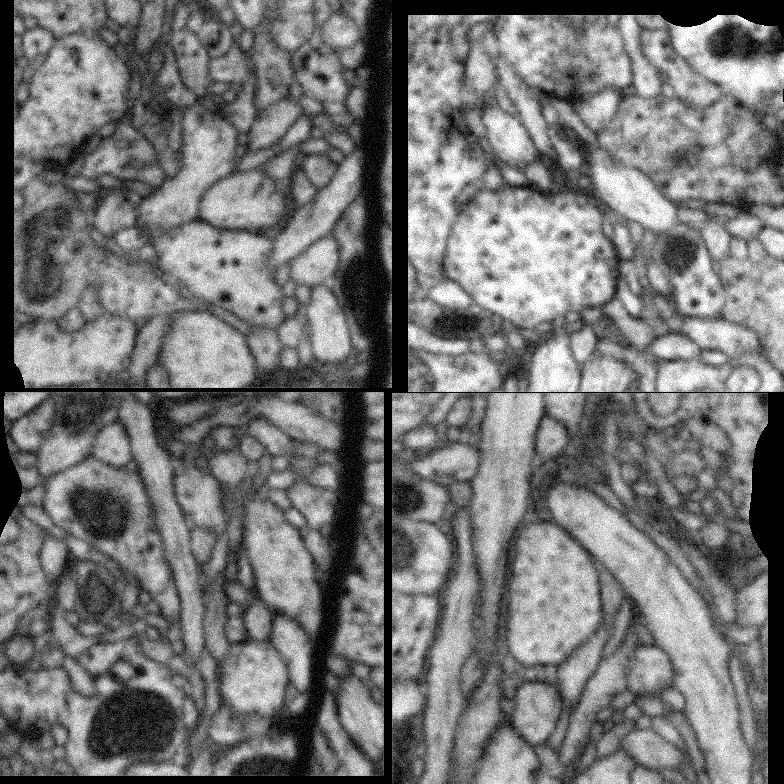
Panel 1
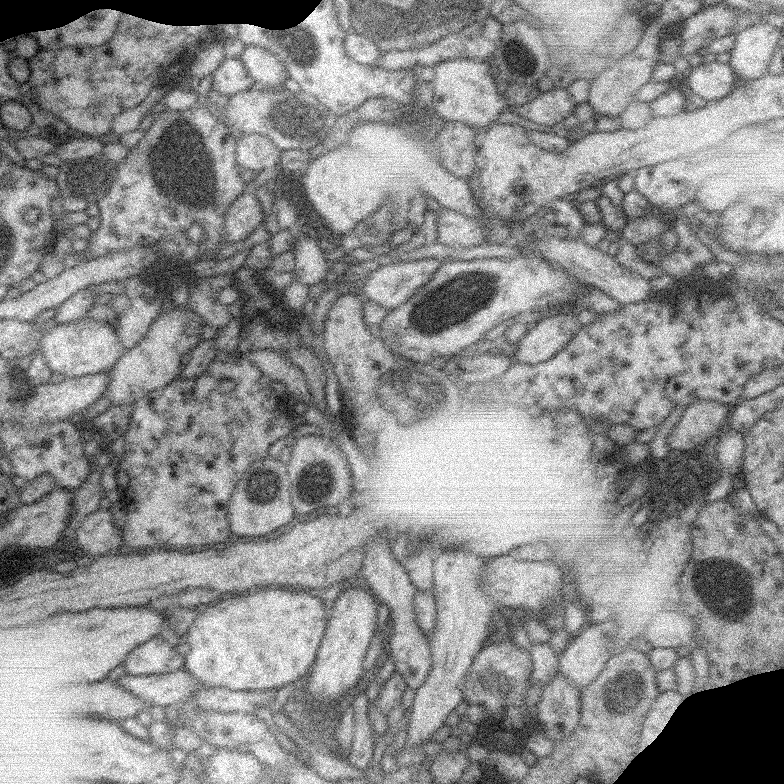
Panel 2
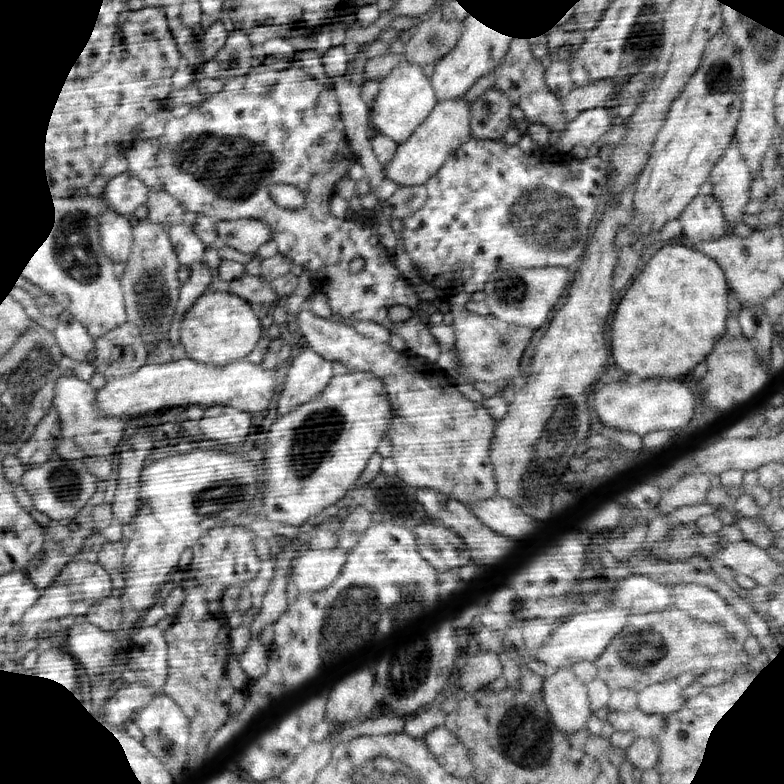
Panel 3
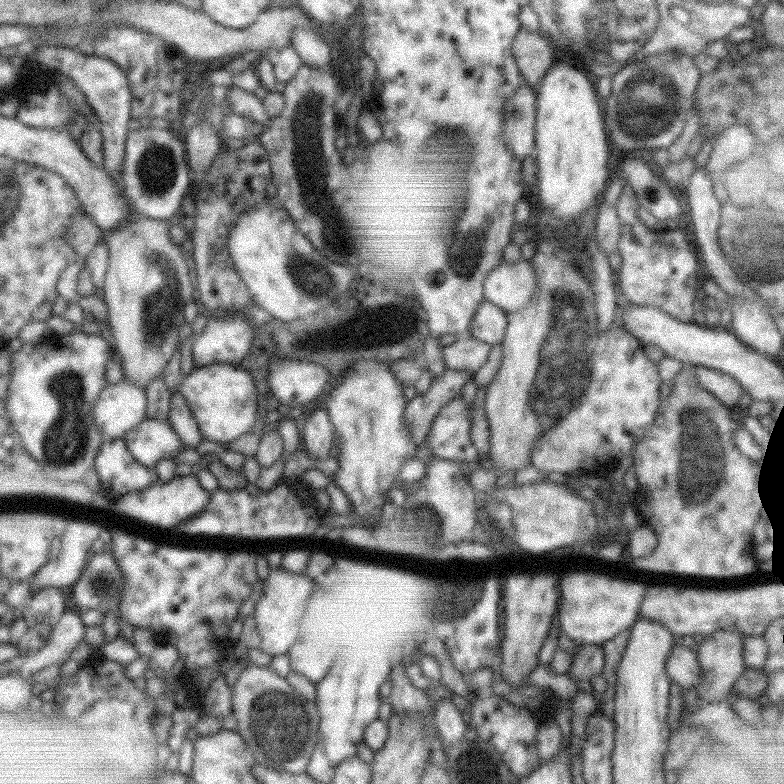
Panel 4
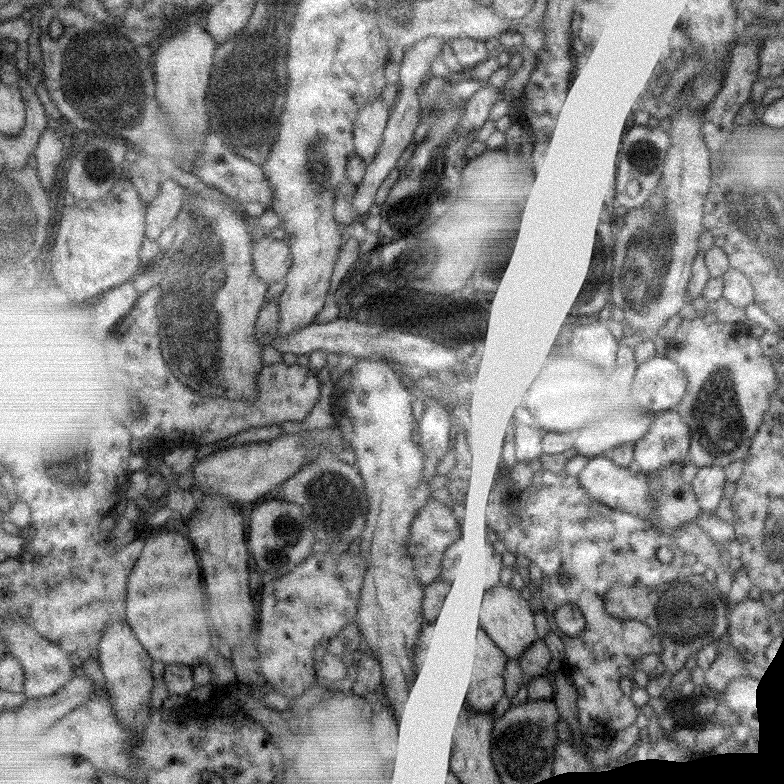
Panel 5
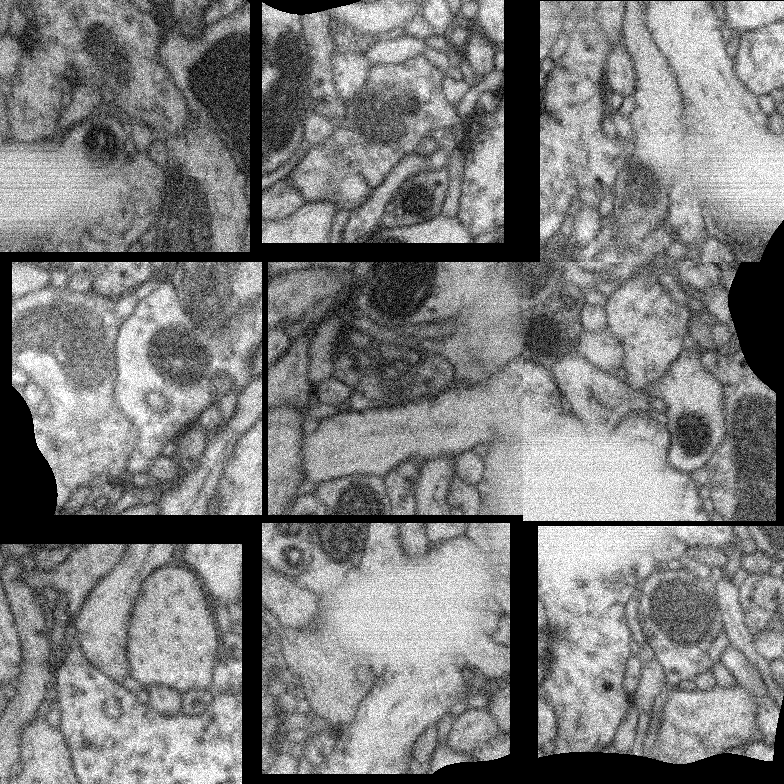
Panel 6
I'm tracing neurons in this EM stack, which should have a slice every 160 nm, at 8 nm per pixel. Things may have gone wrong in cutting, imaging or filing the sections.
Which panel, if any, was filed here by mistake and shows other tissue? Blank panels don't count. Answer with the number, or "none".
none

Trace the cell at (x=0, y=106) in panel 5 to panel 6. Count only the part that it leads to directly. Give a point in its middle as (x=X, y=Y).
(x=7, y=54)

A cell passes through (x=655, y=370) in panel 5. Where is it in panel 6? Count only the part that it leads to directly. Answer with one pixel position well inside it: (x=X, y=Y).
(x=601, y=349)

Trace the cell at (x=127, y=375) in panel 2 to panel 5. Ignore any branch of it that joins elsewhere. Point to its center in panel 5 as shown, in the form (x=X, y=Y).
(x=480, y=664)

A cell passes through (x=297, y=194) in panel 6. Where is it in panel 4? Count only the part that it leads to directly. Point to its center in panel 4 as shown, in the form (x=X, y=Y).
(x=509, y=286)

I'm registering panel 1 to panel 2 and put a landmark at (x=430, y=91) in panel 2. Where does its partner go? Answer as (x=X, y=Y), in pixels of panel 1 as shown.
(x=148, y=255)

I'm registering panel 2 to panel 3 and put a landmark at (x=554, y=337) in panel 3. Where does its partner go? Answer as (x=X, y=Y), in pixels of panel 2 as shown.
(x=303, y=535)

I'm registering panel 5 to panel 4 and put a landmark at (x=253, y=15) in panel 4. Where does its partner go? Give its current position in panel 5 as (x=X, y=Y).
(x=501, y=2)

